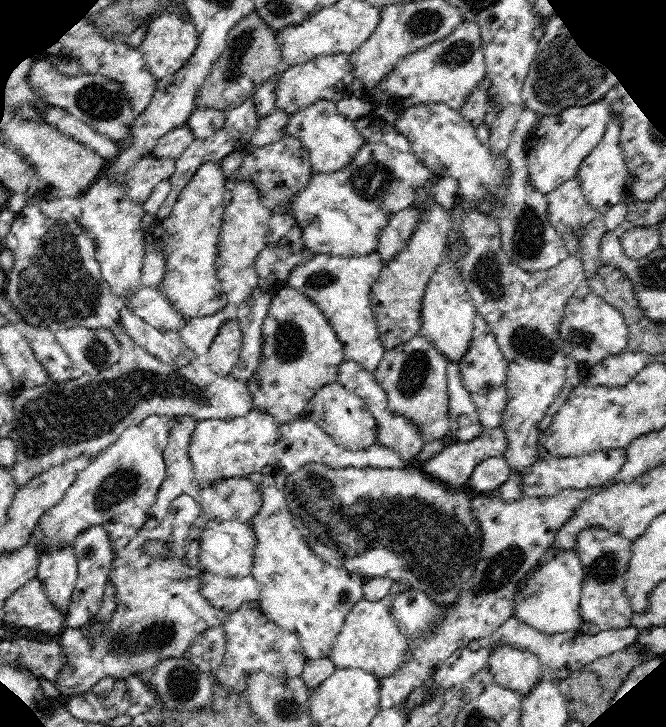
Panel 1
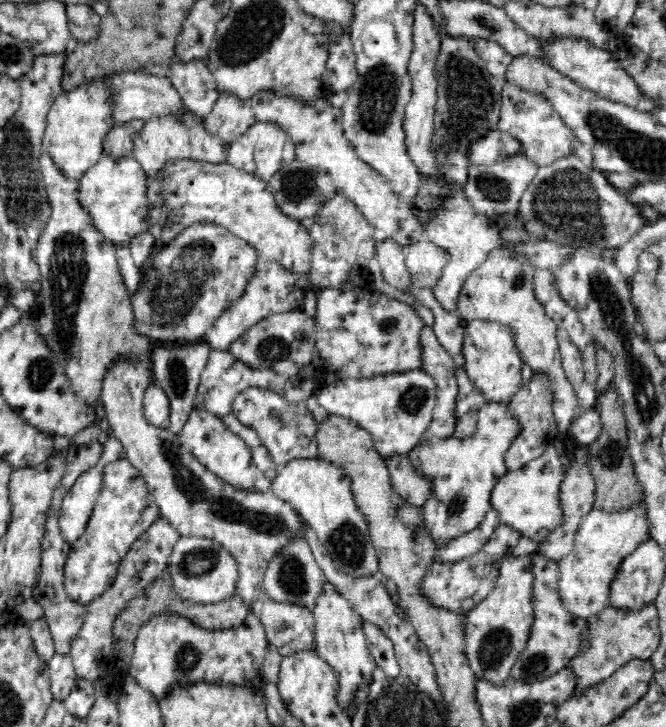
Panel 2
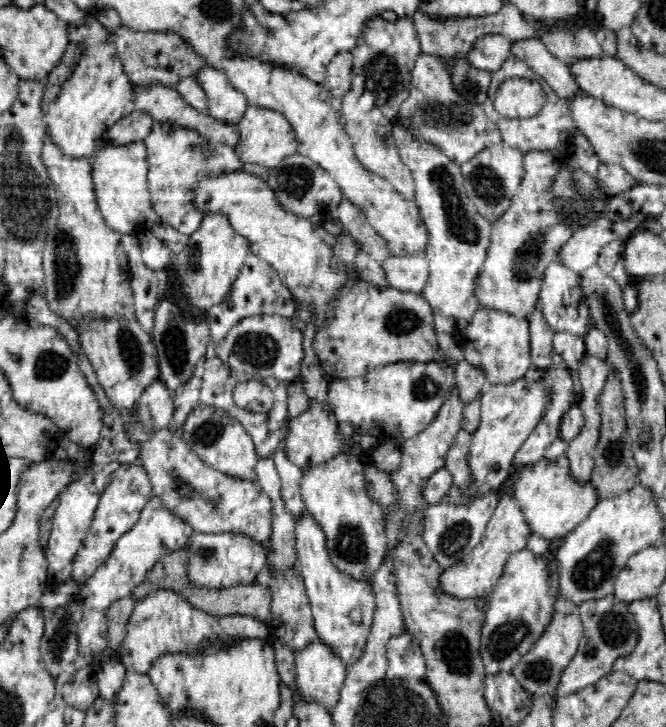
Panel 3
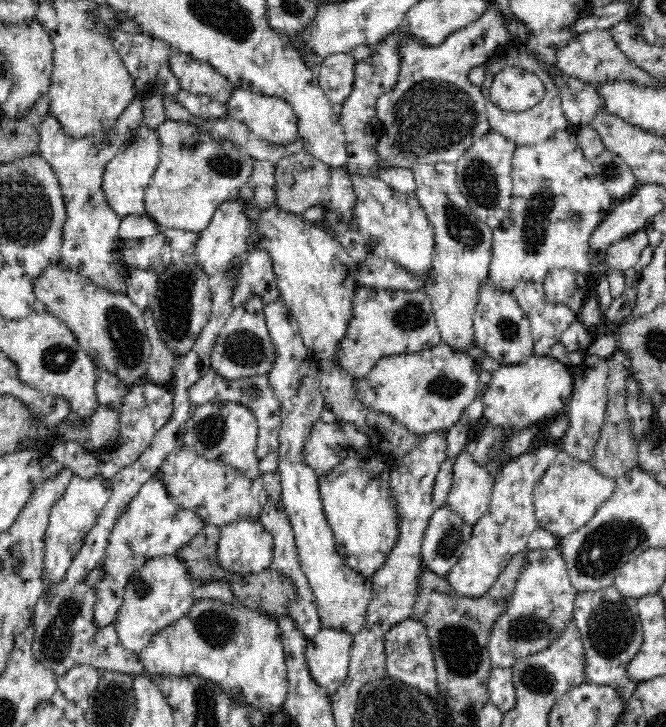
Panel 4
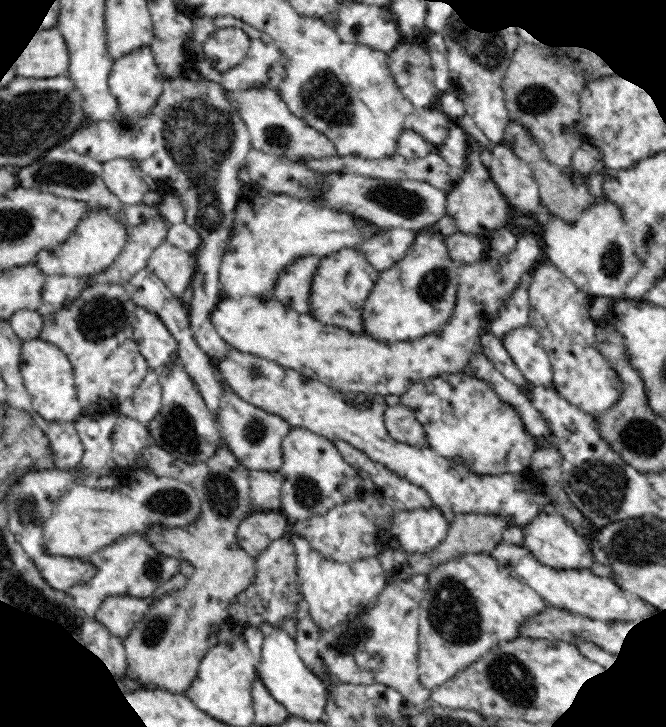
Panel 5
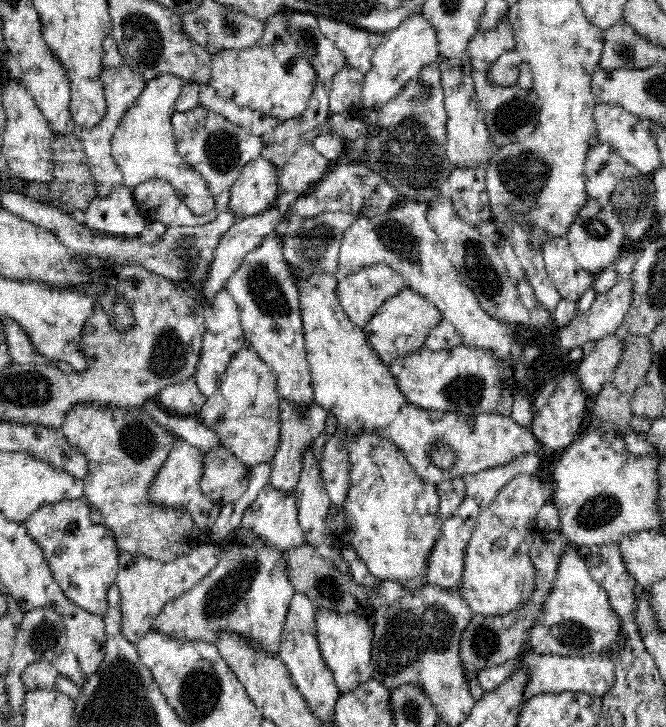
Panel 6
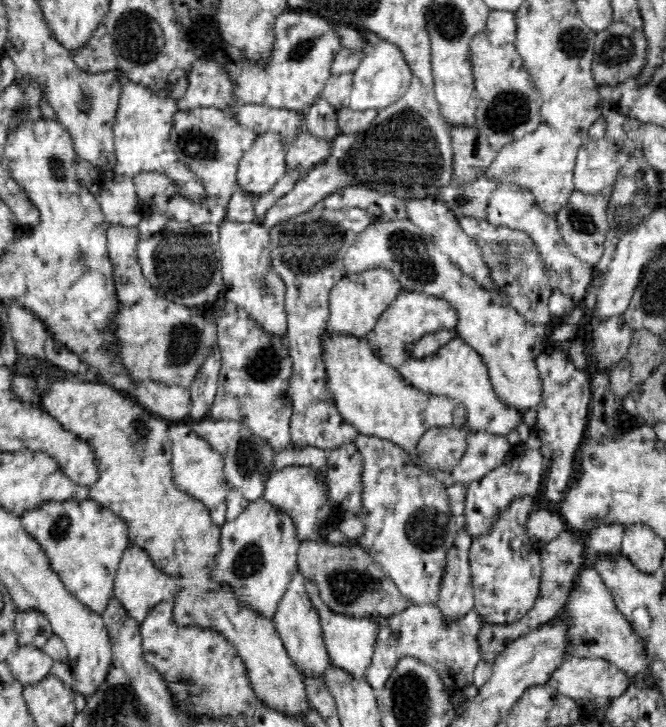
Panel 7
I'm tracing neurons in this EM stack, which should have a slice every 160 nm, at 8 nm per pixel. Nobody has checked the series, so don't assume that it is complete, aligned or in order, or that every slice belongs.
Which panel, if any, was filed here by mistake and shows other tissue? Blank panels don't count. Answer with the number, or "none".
none

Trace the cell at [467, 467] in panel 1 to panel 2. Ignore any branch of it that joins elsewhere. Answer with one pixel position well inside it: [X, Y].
[177, 368]

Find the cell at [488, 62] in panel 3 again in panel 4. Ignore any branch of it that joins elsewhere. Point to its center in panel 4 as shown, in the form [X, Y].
[434, 114]

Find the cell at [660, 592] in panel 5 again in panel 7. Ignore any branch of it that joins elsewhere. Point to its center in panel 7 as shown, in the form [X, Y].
[358, 704]

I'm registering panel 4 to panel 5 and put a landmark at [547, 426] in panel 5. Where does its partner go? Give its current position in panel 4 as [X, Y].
[421, 568]

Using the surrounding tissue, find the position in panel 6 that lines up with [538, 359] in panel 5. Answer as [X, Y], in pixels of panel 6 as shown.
[467, 519]

